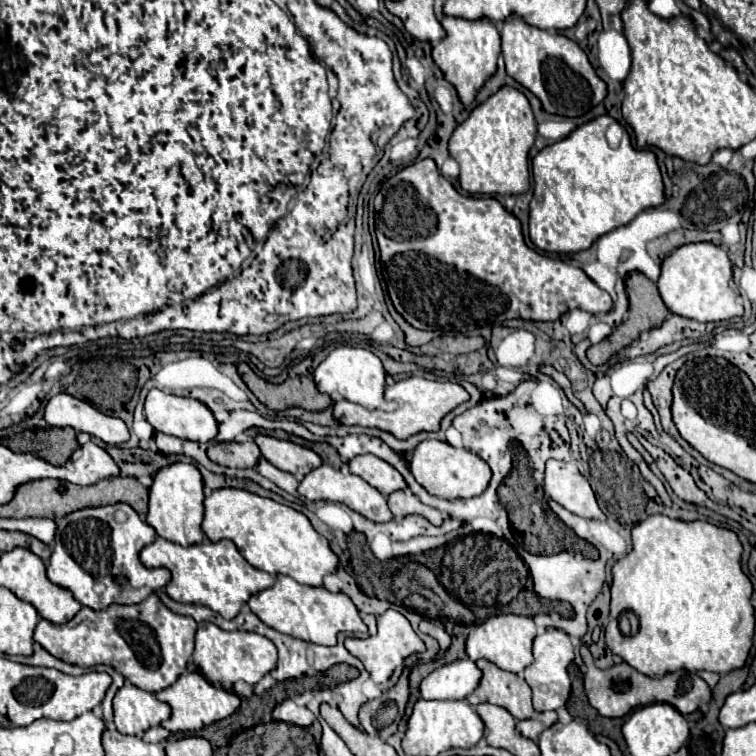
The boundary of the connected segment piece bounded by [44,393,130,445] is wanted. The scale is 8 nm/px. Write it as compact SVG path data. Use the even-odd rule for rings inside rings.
M58 393L48 401L44 419L52 427L72 427L90 433L108 445L122 445L130 439L130 431L122 419L104 415L90 403L68 393Z

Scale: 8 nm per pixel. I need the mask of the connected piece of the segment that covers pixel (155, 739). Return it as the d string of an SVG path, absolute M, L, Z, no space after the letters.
M156 725L156 727L146 729L146 731L144 731L144 735L142 735L142 739L144 739L146 743L160 743L160 741L166 741L166 739L168 739L168 735L170 735L170 733L168 733L164 727Z

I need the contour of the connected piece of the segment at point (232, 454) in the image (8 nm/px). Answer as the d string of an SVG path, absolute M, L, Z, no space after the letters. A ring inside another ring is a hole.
M254 441L246 443L212 443L208 447L208 457L226 467L256 467L260 459L260 449Z

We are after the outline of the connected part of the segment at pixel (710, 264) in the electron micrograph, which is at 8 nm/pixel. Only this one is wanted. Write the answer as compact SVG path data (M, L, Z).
M700 241L680 245L670 255L666 255L656 285L660 289L662 301L672 313L706 323L706 321L724 321L740 317L744 313L742 301L732 291L730 281L732 281L732 263L726 249L714 243Z

